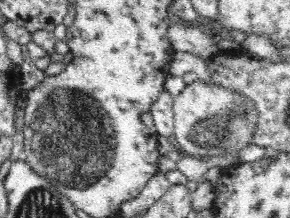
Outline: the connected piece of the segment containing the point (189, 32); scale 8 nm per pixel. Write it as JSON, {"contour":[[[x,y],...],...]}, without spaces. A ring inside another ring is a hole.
{"contour":[[[172,18],[169,28],[169,41],[176,52],[186,52],[201,60],[209,61],[218,54],[216,42],[207,37],[196,26],[187,25],[179,19]]]}

